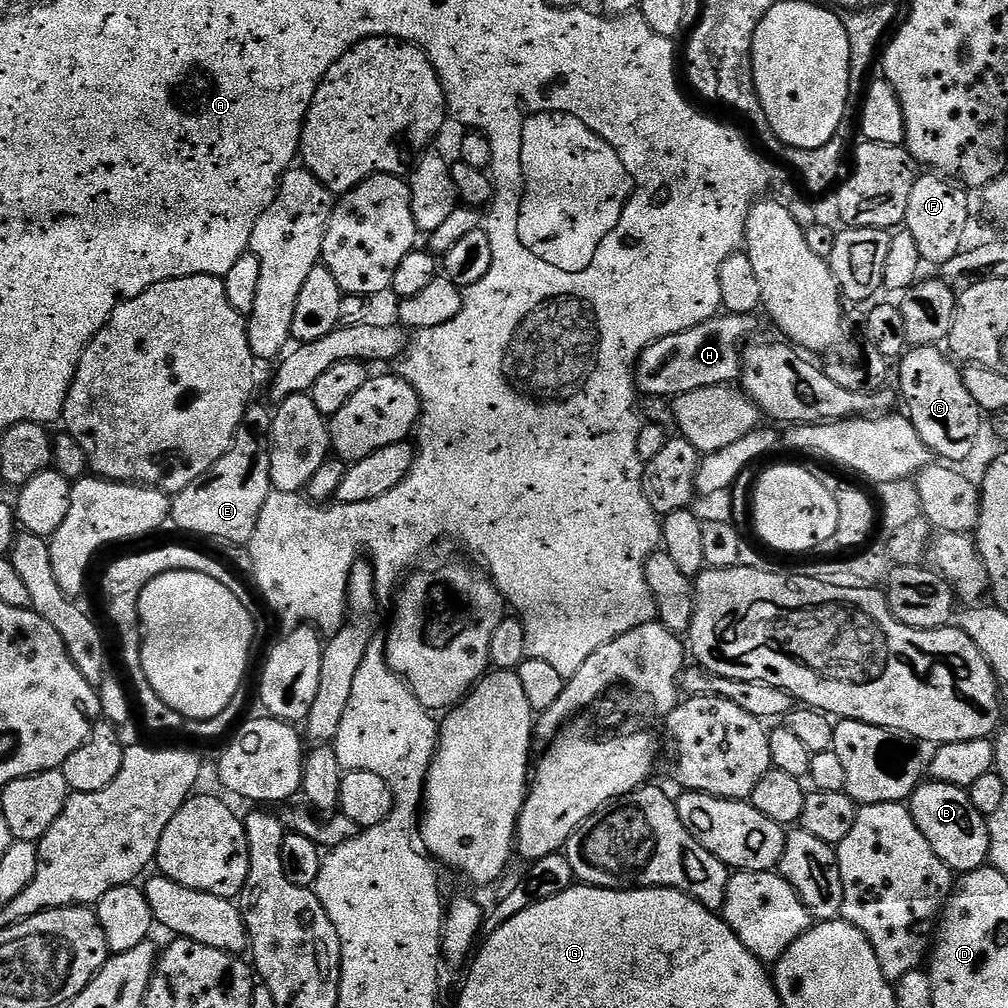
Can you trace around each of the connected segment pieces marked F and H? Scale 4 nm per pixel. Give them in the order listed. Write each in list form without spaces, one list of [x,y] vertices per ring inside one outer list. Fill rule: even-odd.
[[[943,174],[917,175],[914,190],[910,190],[903,227],[913,235],[918,245],[918,254],[925,265],[939,266],[950,262],[950,258],[954,258],[965,247],[964,231],[968,228],[967,194],[959,183]]]
[[[717,314],[693,328],[670,334],[654,342],[636,361],[636,387],[648,396],[675,398],[690,394],[690,390],[728,386],[739,377],[742,349],[748,335],[756,328],[755,315]],[[745,339],[745,340],[744,340]]]

